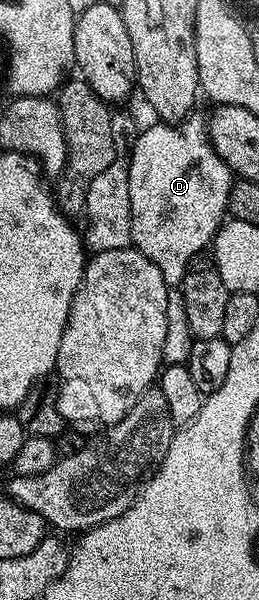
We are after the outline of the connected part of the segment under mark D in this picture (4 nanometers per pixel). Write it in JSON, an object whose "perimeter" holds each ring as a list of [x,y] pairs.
{"perimeter":[[[193,113],[180,123],[166,123],[163,121],[153,122],[153,127],[145,126],[136,136],[136,144],[130,149],[128,160],[128,176],[130,177],[130,213],[132,214],[132,246],[143,253],[162,273],[162,277],[167,281],[169,288],[179,288],[181,281],[184,280],[184,274],[192,260],[201,254],[200,251],[209,246],[212,240],[216,238],[216,230],[221,223],[225,222],[226,212],[228,210],[228,194],[234,182],[232,170],[218,157],[218,153],[213,149],[211,141],[208,140],[208,124],[203,118],[199,119],[199,114]]]}

